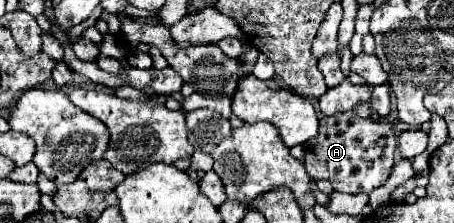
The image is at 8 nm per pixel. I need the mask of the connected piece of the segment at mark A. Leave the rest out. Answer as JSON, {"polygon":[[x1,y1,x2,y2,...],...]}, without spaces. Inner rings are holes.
{"polygon":[[354,111,336,113,320,119,318,135,304,147,304,165,314,181,328,179,334,191,370,193,380,187,394,165,396,133,390,125,372,119,360,119]]}

